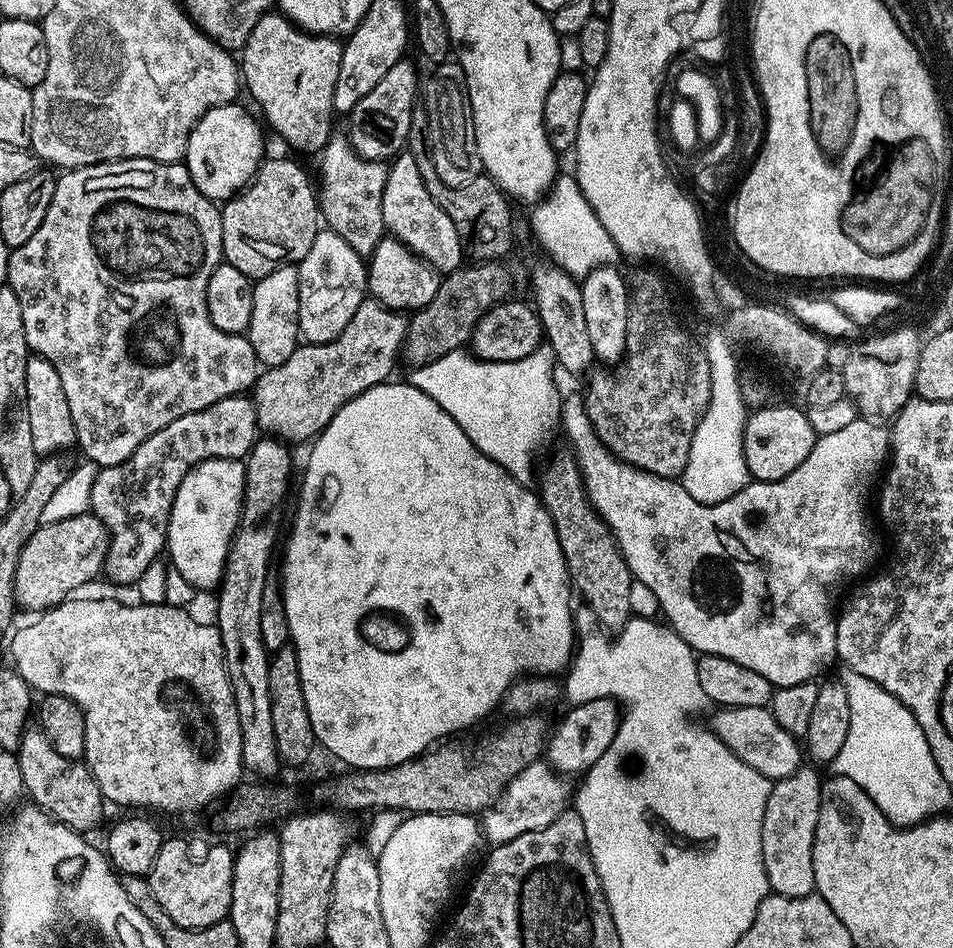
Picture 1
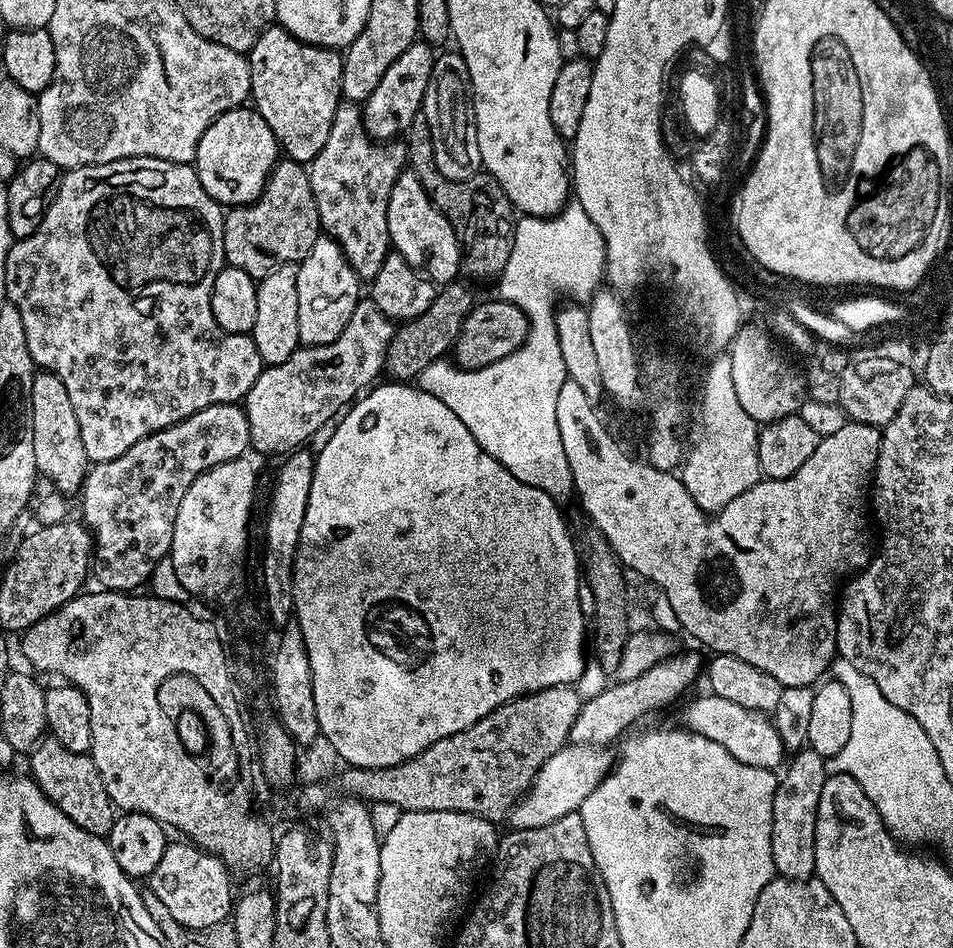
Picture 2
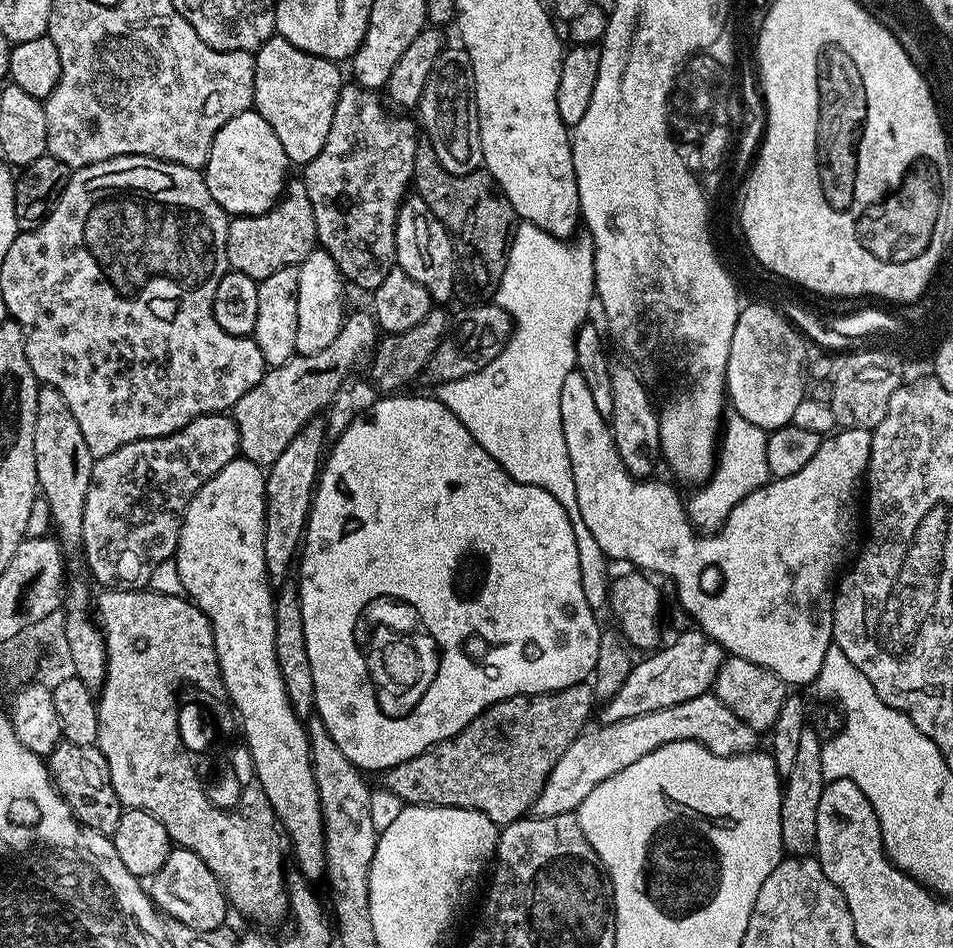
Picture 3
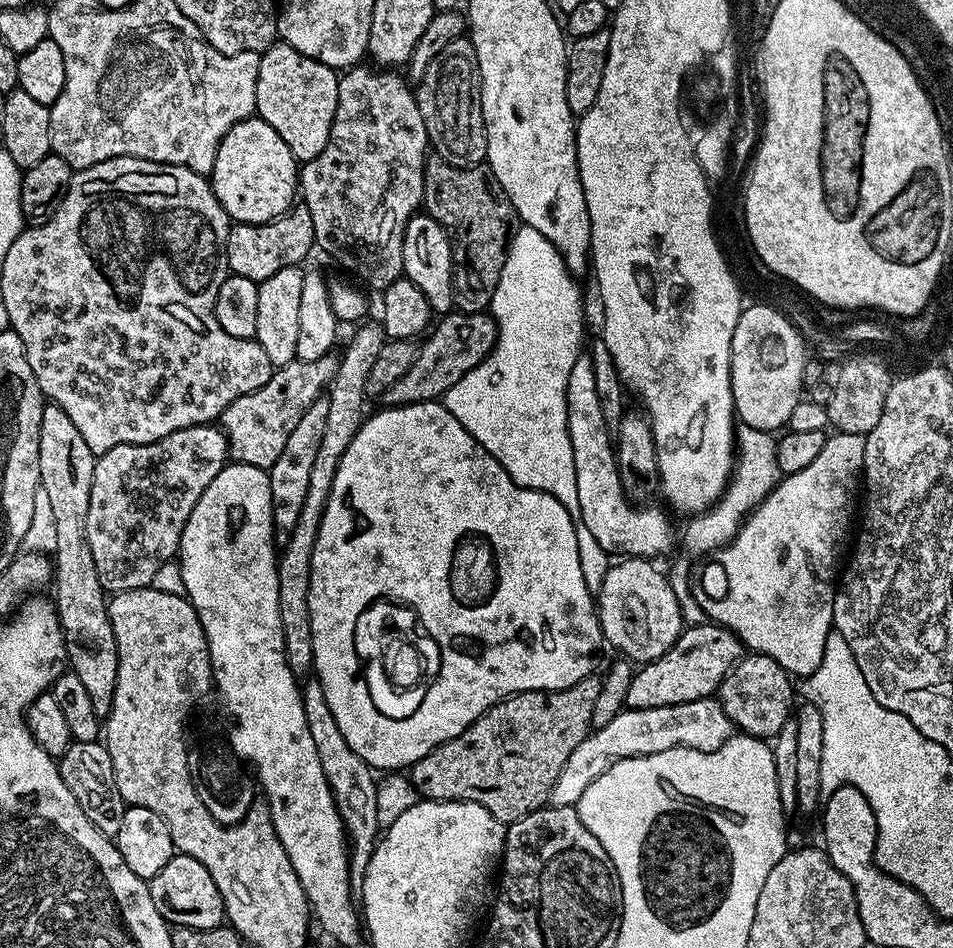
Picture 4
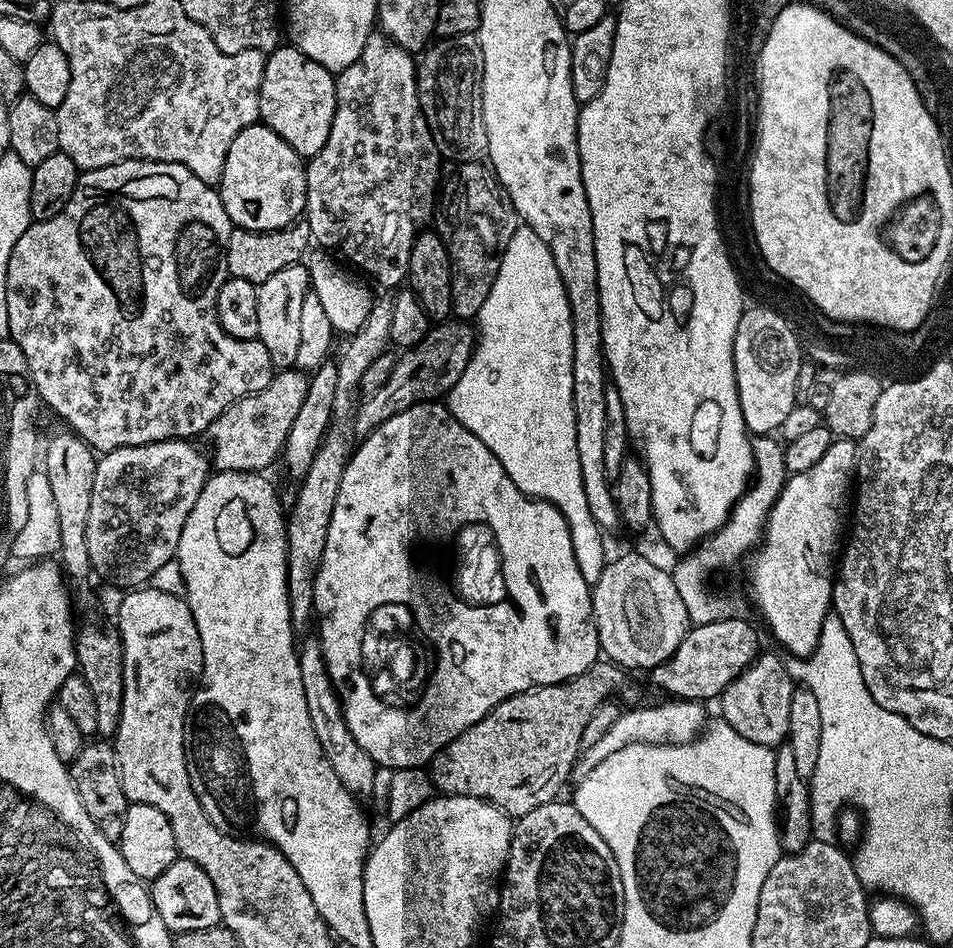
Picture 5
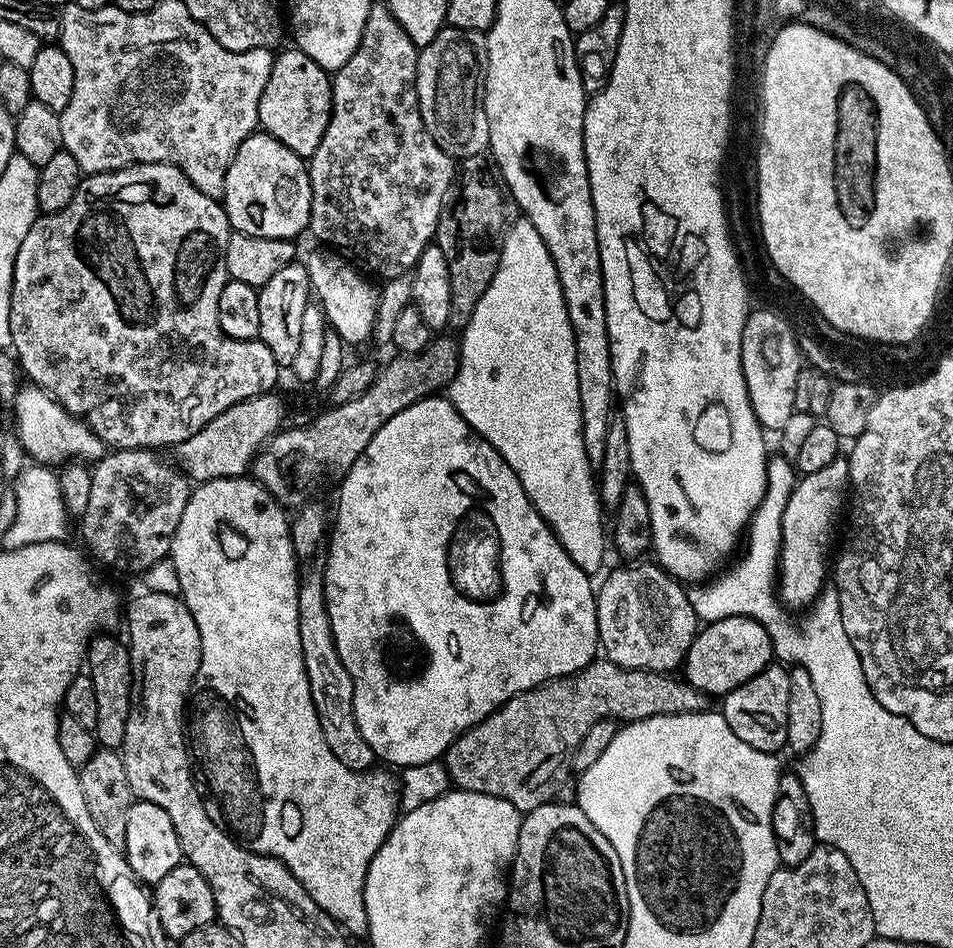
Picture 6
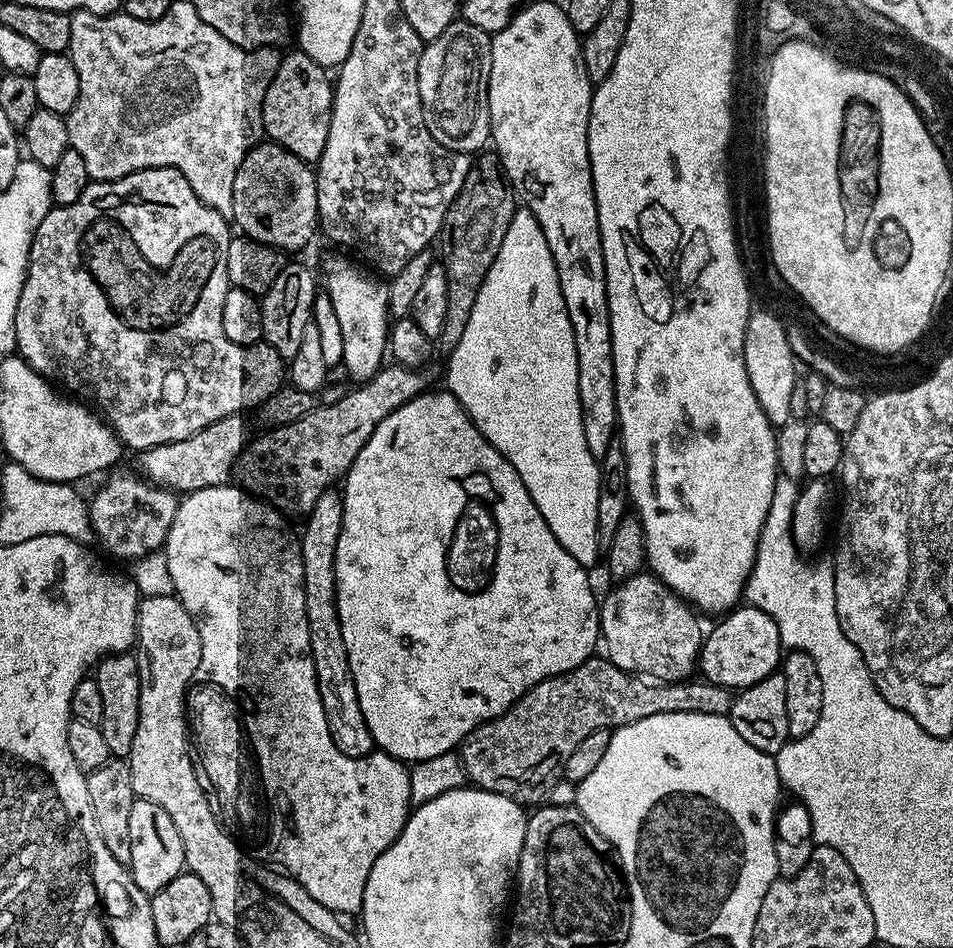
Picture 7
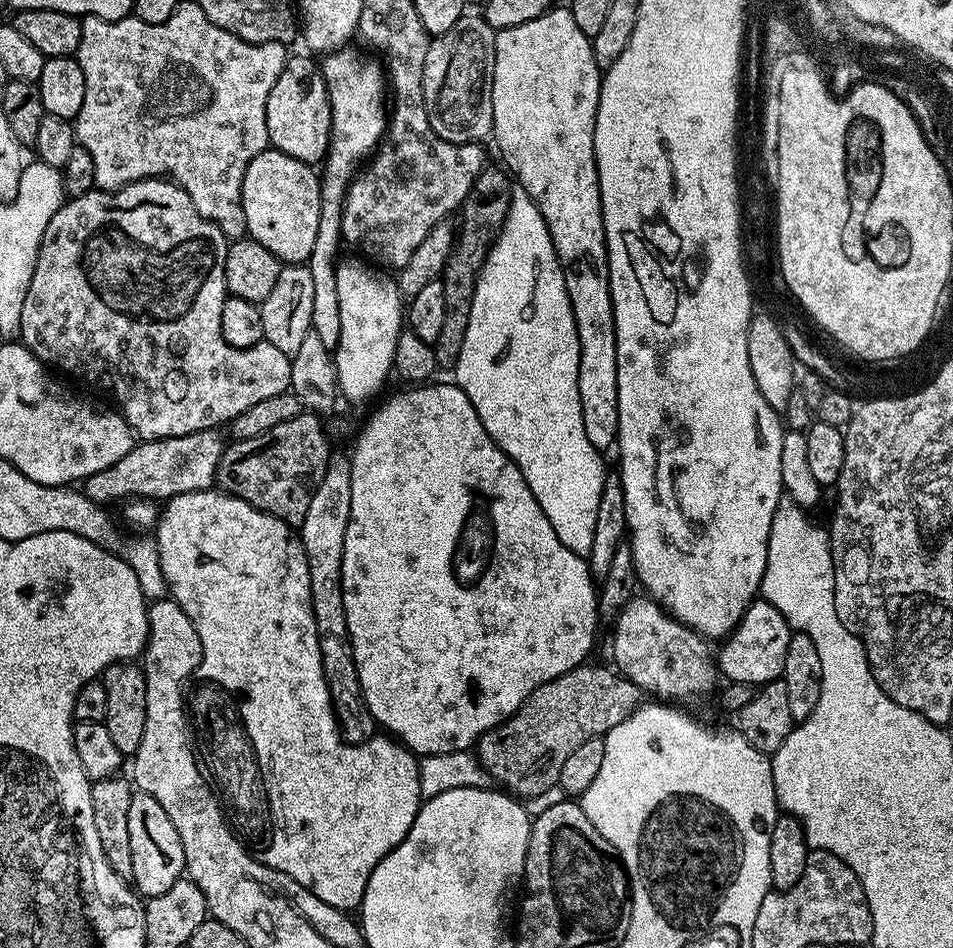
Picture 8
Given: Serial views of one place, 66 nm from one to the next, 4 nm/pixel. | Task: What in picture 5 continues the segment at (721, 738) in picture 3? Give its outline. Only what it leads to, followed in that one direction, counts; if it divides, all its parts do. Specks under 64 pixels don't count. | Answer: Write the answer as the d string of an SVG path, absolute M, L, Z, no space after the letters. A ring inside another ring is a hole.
M672 698L668 700L669 704L656 704L653 708L636 708L633 712L628 710L621 711L618 722L614 722L614 726L610 726L607 734L602 734L602 738L598 738L598 742L587 745L581 751L574 769L577 777L590 774L590 770L594 770L606 760L610 758L610 754L614 754L618 750L622 750L631 744L689 744L690 741L697 739L701 735L702 729L705 727L703 703L695 700Z

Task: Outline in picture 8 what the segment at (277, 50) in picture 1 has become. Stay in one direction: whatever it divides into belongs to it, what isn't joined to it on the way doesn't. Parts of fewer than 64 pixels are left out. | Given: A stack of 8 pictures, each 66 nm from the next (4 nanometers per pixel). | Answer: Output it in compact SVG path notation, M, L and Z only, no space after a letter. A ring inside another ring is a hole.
M289 55L270 98L266 98L266 130L268 143L275 151L316 166L328 155L328 143L332 141L332 107L320 64L312 61L315 59L311 55L303 55Z

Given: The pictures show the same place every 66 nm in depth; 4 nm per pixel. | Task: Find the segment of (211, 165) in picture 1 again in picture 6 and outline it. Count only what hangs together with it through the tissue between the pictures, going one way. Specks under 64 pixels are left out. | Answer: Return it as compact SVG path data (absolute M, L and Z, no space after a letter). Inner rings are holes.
M263 130L253 132L251 136L244 139L242 146L238 146L238 150L226 170L226 182L222 197L228 223L235 231L258 238L295 241L296 235L308 228L311 201L312 191L310 190L310 178L305 157L294 154L294 150L282 146L282 142L278 142Z

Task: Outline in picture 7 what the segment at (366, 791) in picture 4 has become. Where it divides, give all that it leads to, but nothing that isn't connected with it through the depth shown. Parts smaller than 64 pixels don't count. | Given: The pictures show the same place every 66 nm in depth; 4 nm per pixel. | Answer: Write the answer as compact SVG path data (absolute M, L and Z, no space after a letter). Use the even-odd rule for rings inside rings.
M329 490L314 502L303 521L304 533L299 533L298 543L302 554L302 578L306 598L306 622L310 650L314 662L314 674L318 682L318 694L322 698L322 710L326 710L326 722L334 746L350 758L368 756L374 750L370 726L362 718L362 706L358 706L358 690L350 674L350 662L346 658L346 642L342 642L342 626L338 622L336 605L336 575L334 554L338 550L338 534L342 530L344 497L339 491Z

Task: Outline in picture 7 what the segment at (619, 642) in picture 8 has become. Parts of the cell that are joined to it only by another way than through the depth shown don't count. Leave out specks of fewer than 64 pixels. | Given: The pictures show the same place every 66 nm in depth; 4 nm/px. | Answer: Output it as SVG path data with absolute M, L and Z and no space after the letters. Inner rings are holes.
M651 574L631 576L615 587L605 600L603 597L599 605L602 648L605 648L603 651L610 663L627 672L643 674L661 682L689 679L697 671L700 648L706 635L705 629L700 629L700 624L696 621L697 613L658 577Z

